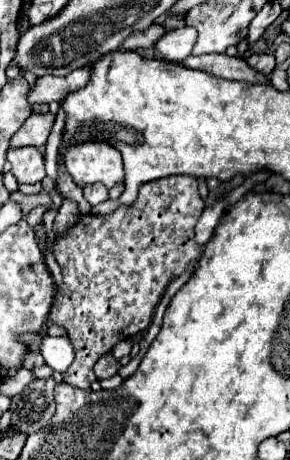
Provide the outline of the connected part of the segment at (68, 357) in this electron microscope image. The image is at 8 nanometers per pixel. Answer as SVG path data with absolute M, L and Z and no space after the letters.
M44 335L40 351L42 351L45 363L59 373L66 371L74 361L74 357L72 357L74 355L72 353L72 343L70 343L68 337Z

